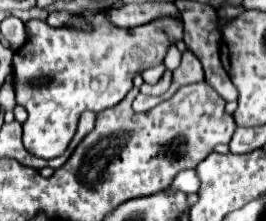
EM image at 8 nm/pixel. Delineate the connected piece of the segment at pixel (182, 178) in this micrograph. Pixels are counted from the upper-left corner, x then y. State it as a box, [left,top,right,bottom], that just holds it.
[168,169,200,194]

